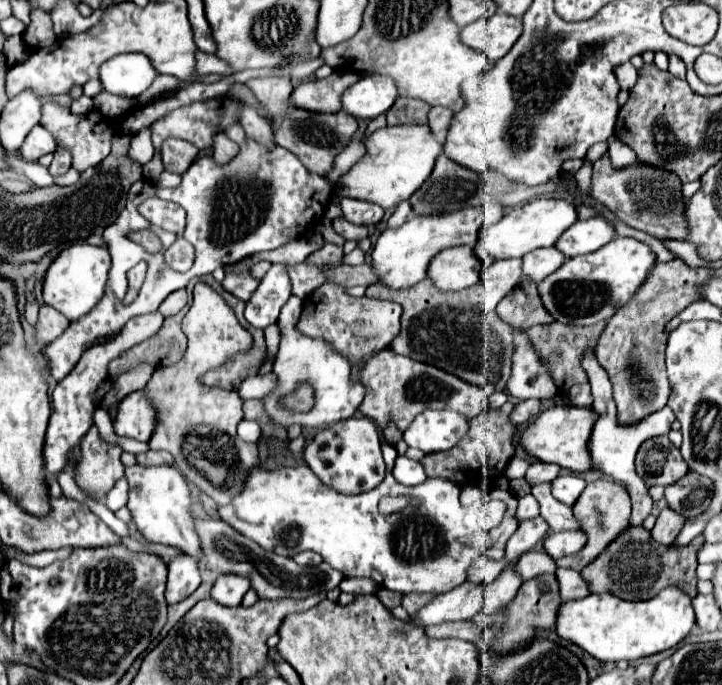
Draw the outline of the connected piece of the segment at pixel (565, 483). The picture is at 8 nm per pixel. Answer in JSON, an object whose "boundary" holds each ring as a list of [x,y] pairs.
{"boundary":[[[559,475],[551,483],[553,497],[565,505],[573,505],[583,489],[585,489],[585,479],[577,477],[577,475]]]}

